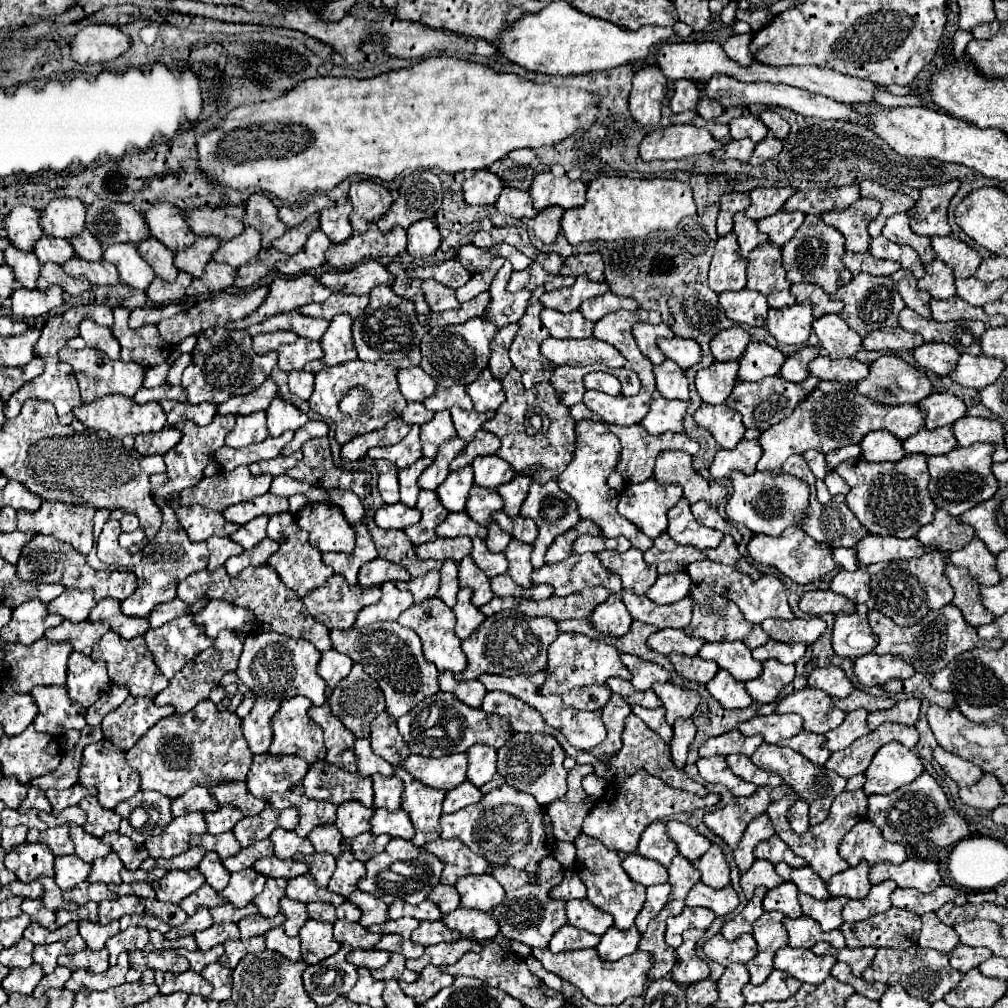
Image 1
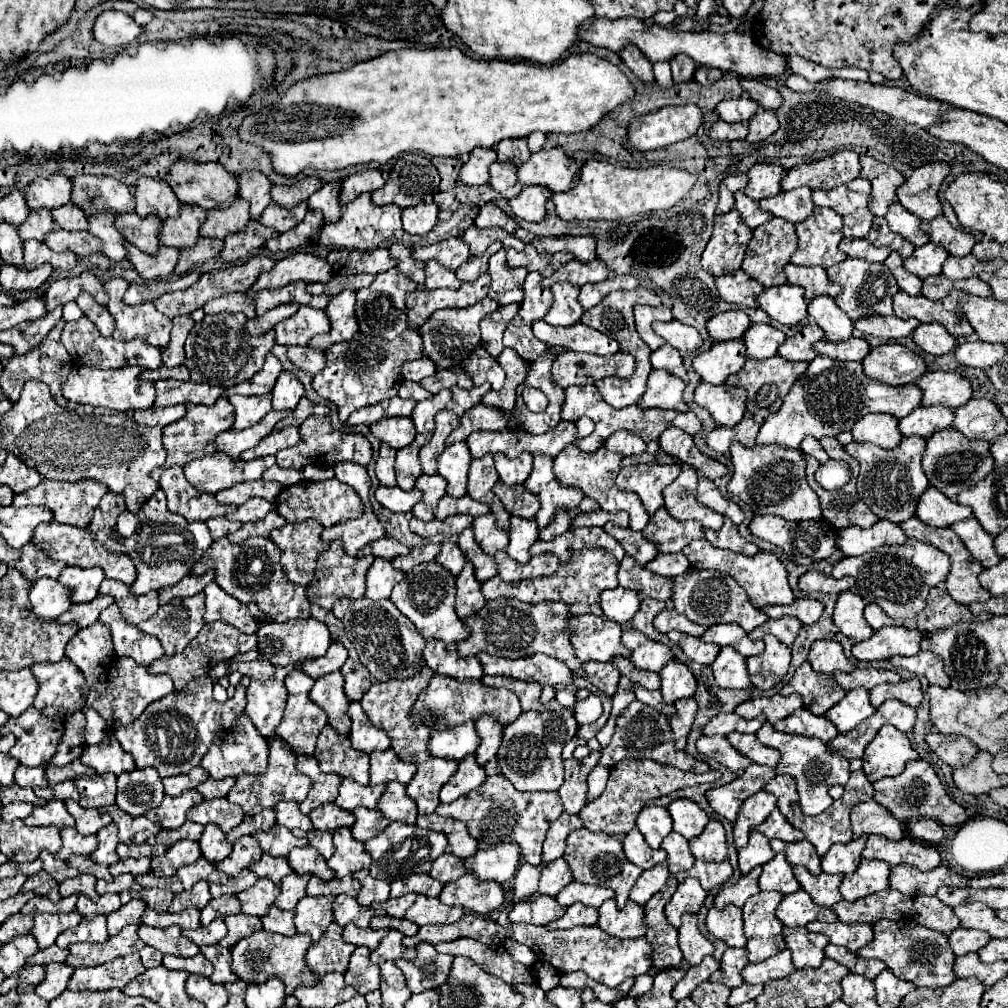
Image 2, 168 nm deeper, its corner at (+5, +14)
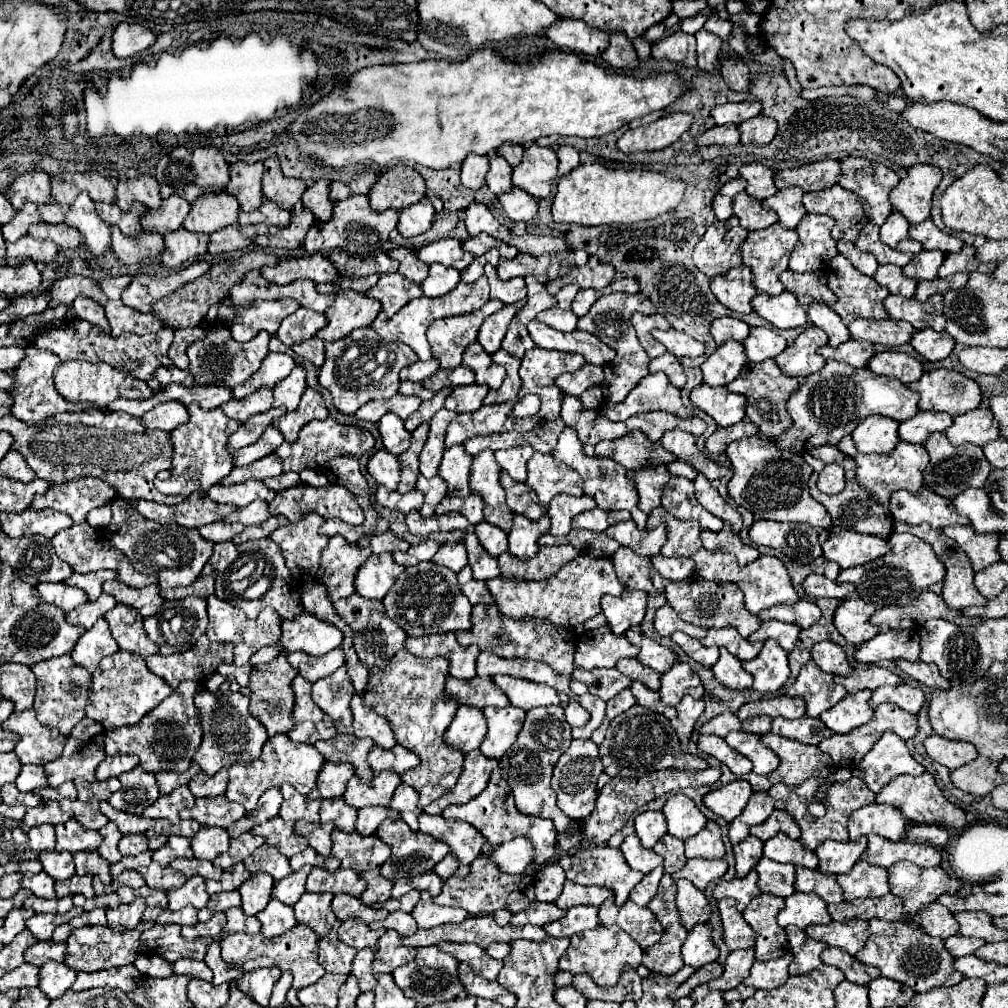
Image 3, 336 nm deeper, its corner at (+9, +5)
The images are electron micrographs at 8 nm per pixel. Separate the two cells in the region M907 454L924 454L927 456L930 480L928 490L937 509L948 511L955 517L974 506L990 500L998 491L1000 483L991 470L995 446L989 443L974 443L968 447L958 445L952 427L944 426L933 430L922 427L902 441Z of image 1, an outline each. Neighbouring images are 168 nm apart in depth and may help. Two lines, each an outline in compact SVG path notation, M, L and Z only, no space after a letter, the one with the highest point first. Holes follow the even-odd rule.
M944 426L933 430L922 427L902 441L902 447L907 454L924 454L927 457L946 454L957 448L958 441L954 437L952 427Z
M974 443L968 447L957 445L957 448L946 454L927 457L930 474L928 490L937 509L959 517L981 502L990 500L1000 485L991 470L994 452L993 444Z

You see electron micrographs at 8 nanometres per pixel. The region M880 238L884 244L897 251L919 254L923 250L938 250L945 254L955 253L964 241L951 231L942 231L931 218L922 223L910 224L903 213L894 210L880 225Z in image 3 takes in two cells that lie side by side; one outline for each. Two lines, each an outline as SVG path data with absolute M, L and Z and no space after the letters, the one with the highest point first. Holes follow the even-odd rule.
M894 210L887 217L885 223L880 225L881 241L897 251L919 254L924 248L919 241L915 241L909 236L909 227L910 223L903 216L903 213Z
M931 218L922 223L910 224L909 236L919 241L924 250L938 250L945 254L955 253L963 247L964 241L958 236L952 235L951 231L942 231Z

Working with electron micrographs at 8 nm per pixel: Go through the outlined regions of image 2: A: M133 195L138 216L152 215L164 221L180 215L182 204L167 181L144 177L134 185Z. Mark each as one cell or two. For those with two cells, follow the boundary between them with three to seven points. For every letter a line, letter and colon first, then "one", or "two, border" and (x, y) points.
A: one

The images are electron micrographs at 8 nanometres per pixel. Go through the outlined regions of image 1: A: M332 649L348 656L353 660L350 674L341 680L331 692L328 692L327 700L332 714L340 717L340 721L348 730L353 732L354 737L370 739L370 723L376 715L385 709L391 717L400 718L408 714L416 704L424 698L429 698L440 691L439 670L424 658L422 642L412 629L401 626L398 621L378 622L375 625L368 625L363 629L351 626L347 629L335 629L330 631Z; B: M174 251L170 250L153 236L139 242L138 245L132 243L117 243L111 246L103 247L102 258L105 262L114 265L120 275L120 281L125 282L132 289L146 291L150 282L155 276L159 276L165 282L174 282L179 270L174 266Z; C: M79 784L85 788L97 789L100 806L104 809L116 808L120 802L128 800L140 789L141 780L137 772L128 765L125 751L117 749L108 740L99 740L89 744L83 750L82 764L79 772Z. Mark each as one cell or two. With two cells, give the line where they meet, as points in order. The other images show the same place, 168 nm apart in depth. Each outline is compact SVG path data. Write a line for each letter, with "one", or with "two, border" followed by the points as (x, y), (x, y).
A: two, border (353, 663), (358, 662), (375, 681), (382, 692), (385, 708)
B: two, border (137, 245), (137, 250), (141, 257), (151, 267), (155, 275)
C: one

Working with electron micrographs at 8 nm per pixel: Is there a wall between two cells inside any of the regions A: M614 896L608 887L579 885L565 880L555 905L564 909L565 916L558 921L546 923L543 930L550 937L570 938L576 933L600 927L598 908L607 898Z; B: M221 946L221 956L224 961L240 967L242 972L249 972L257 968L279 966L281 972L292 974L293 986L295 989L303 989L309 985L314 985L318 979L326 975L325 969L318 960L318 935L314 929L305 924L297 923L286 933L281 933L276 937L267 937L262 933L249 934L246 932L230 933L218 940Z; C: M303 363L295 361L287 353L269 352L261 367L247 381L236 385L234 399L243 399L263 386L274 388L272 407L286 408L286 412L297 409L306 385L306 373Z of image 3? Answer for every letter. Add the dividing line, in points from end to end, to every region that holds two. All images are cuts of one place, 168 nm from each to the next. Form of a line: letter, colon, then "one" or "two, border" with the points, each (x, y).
A: two, border (598, 907), (574, 904), (566, 912)
B: one
C: two, border (298, 362), (285, 376), (274, 387)

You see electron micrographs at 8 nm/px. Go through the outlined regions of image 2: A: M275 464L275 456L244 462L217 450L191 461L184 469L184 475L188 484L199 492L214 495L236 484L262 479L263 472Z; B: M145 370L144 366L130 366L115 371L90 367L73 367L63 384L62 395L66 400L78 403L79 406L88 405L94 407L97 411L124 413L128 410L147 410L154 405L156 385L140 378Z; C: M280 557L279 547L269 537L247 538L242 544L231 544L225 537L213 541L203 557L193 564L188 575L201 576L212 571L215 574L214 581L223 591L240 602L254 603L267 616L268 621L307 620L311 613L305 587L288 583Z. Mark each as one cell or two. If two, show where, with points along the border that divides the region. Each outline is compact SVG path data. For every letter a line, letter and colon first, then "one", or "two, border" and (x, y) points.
A: one
B: one
C: one

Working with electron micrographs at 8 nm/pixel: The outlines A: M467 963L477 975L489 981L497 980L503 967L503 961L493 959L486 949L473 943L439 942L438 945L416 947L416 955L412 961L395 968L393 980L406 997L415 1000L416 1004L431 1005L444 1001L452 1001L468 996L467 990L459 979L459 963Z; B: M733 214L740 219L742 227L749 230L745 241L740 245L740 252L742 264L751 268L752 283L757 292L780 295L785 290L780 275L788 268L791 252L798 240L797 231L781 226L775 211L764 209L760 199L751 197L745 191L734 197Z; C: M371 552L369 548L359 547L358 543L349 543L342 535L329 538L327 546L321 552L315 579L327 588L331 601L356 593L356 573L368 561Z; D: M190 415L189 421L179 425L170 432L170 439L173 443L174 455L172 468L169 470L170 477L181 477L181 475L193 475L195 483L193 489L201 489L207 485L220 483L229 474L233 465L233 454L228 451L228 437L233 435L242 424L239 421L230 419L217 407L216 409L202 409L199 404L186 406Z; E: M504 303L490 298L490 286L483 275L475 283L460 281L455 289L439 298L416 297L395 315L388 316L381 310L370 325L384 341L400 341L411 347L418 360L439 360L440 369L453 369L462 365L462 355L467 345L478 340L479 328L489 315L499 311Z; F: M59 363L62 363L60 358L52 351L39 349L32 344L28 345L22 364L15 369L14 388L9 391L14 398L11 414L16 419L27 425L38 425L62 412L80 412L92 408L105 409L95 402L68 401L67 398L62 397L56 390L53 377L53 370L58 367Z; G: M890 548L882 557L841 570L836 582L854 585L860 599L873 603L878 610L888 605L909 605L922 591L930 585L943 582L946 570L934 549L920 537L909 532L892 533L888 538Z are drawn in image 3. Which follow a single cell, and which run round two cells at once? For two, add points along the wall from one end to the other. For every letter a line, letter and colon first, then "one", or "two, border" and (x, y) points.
A: two, border (436, 947), (448, 952), (459, 962)
B: two, border (777, 222), (773, 222), (761, 229), (749, 231)
C: one
D: one
E: two, border (489, 297), (475, 310), (437, 318), (428, 327), (425, 335), (432, 357)
F: one
G: one

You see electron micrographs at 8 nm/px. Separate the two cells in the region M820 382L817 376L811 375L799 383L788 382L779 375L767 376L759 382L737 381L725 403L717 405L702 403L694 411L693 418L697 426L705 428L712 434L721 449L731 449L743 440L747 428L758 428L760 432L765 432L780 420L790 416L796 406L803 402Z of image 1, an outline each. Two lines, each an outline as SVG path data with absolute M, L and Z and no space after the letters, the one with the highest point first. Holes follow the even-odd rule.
M779 375L767 376L759 382L737 381L725 403L728 407L740 413L745 428L758 428L760 432L765 432L780 420L790 416L796 406L803 402L804 398L812 390L815 390L820 382L817 376L811 375L808 375L808 378L799 383L788 382Z
M702 403L693 415L697 426L709 431L721 449L731 449L743 440L746 432L743 419L737 410L723 404Z

